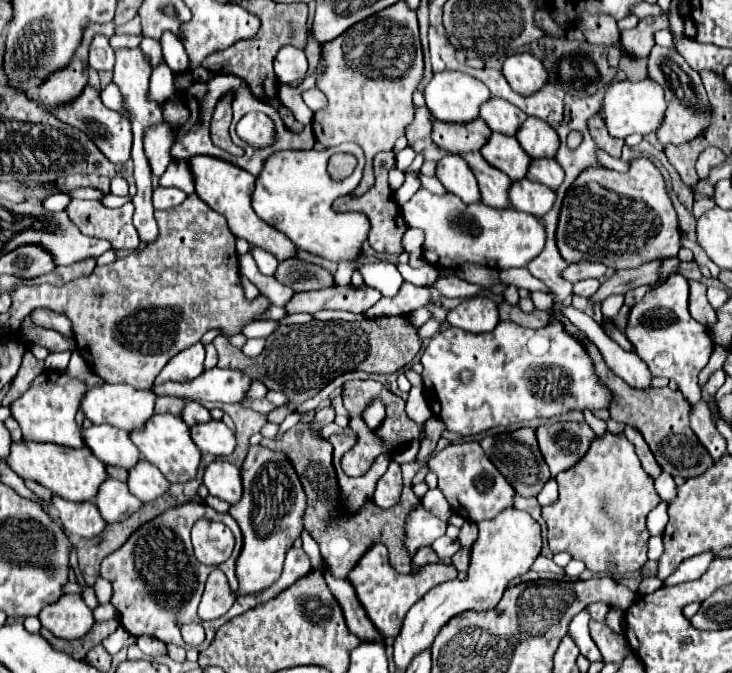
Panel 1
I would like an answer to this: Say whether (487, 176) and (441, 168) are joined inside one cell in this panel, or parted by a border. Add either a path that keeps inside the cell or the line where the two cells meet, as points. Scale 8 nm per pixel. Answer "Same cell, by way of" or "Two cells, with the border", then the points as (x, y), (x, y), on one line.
Two cells, with the border (459, 155), (476, 176), (480, 190), (480, 202)

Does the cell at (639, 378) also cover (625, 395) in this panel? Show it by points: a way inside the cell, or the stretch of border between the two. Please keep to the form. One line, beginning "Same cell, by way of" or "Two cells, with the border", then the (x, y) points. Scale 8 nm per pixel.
Two cells, with the border (588, 340), (596, 345), (608, 369), (613, 371), (621, 380), (624, 380), (625, 384), (630, 385), (634, 389), (644, 390), (651, 388)

